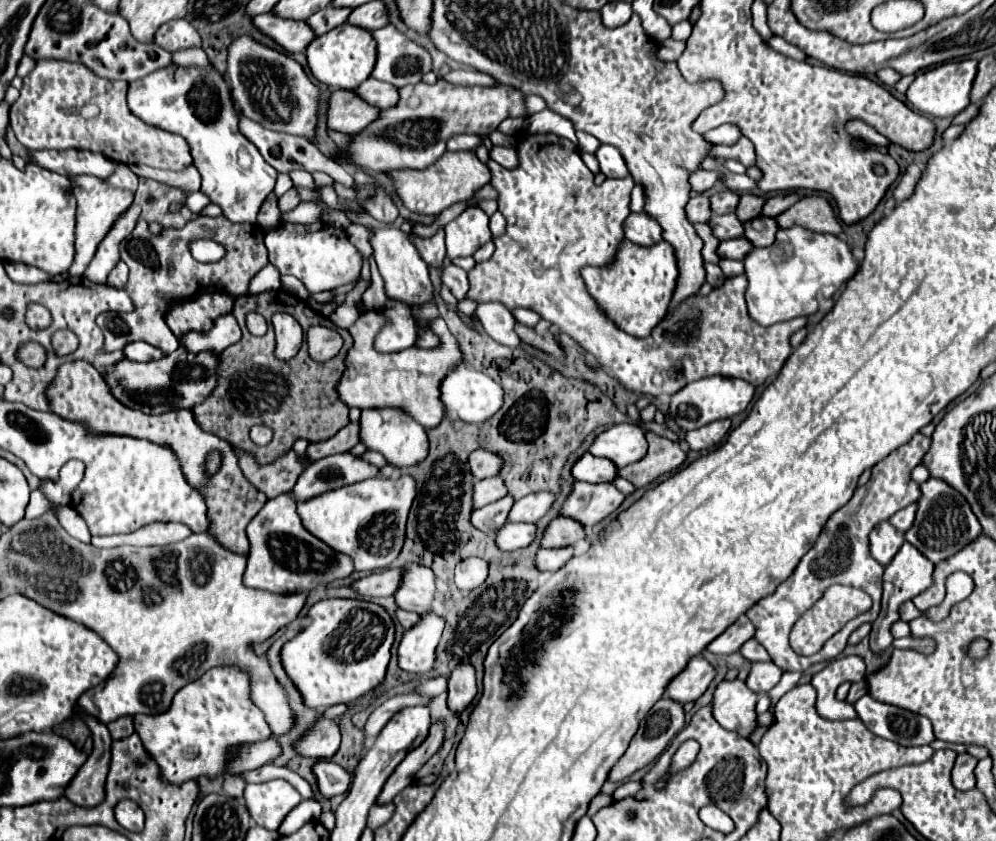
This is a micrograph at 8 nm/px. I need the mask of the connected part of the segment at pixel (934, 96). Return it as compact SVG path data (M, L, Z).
M977 60L945 62L937 68L919 72L907 90L907 100L921 114L929 114L929 116L937 116L937 118L953 118L963 108L967 108L975 74L977 74Z

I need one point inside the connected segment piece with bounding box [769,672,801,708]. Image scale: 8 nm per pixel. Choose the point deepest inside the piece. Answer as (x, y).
(789, 680)

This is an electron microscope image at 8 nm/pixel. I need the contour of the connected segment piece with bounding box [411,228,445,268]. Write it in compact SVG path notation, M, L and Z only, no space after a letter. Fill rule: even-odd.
M439 228L439 230L437 230L437 234L434 234L433 238L427 238L427 240L417 238L417 236L413 236L413 234L411 234L411 238L413 238L415 246L419 248L421 258L423 258L427 264L437 266L437 268L441 268L441 266L443 266L443 260L445 260L445 240L443 240L443 228Z

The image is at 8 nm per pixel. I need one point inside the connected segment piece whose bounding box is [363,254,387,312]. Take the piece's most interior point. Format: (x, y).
(375, 297)

